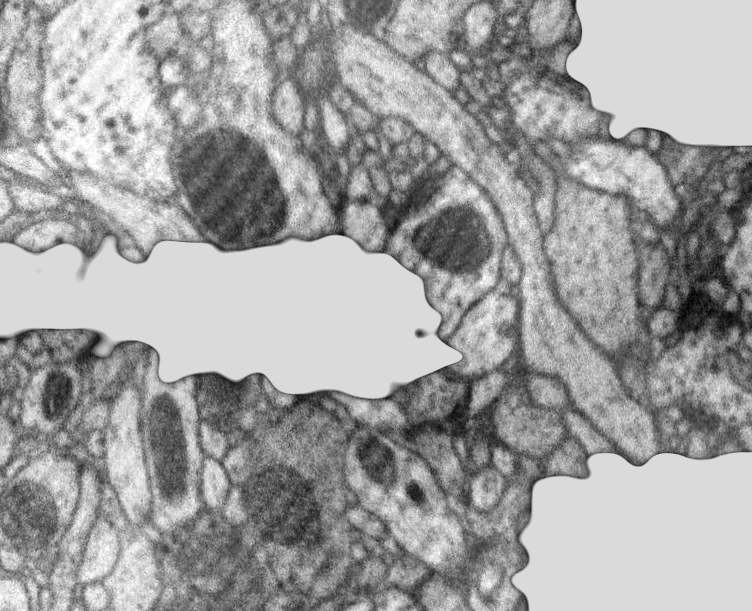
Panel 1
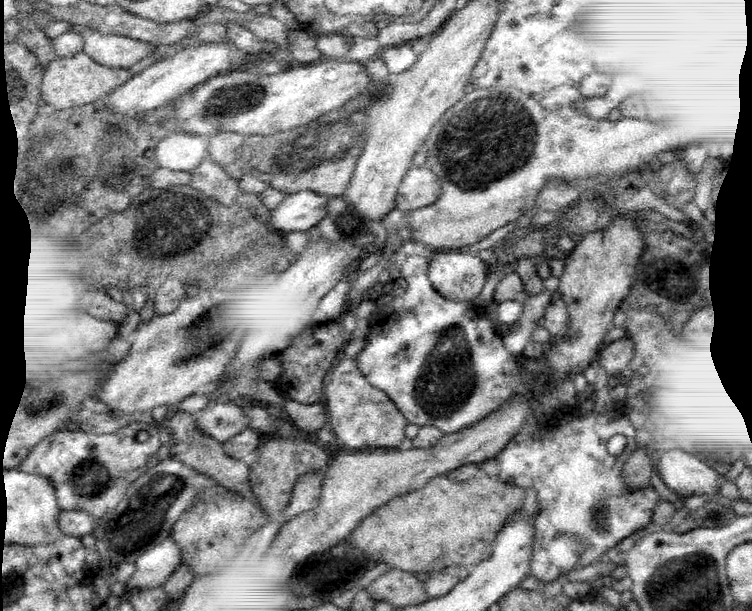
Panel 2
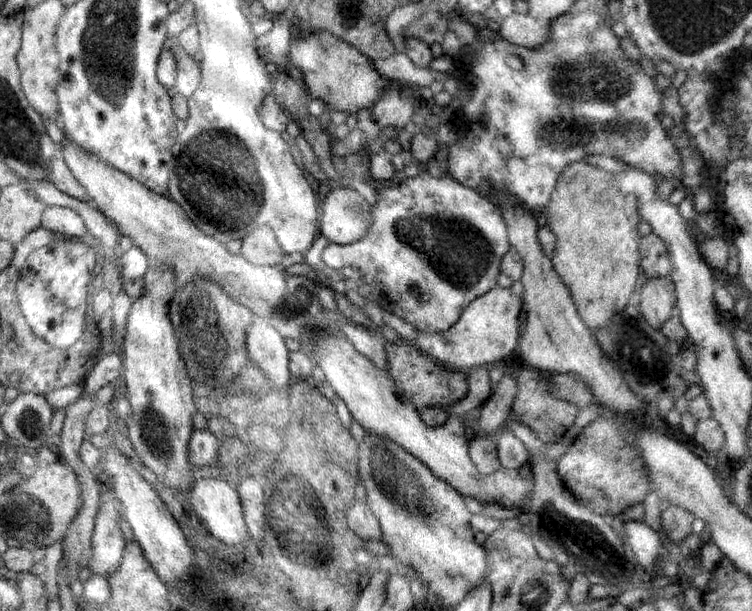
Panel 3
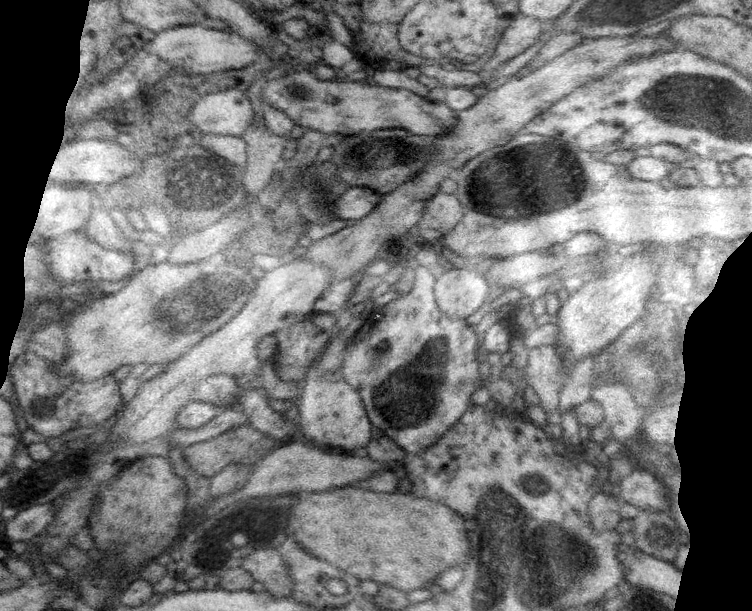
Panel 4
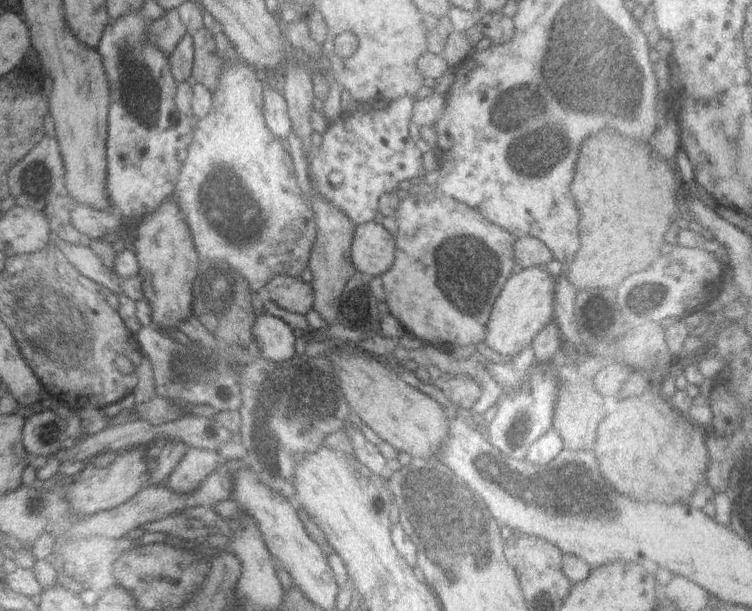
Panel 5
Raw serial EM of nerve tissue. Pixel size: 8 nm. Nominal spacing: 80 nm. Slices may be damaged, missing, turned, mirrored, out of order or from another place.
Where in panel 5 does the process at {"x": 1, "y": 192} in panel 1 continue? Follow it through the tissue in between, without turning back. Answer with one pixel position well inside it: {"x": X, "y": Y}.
{"x": 20, "y": 231}

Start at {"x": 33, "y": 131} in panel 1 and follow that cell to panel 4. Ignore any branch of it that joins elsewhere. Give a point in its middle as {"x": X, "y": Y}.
{"x": 746, "y": 50}

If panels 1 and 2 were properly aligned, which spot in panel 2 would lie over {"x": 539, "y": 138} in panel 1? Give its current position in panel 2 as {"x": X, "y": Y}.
{"x": 549, "y": 462}

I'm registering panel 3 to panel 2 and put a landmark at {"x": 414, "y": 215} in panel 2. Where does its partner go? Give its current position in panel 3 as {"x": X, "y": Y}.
{"x": 281, "y": 248}

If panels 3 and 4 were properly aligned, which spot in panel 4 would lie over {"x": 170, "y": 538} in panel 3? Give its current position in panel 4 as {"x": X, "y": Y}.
{"x": 210, "y": 55}

